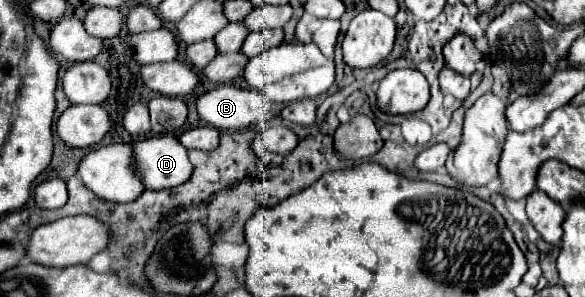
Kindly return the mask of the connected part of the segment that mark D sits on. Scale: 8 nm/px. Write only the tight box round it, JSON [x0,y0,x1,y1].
[133,135,193,191]

